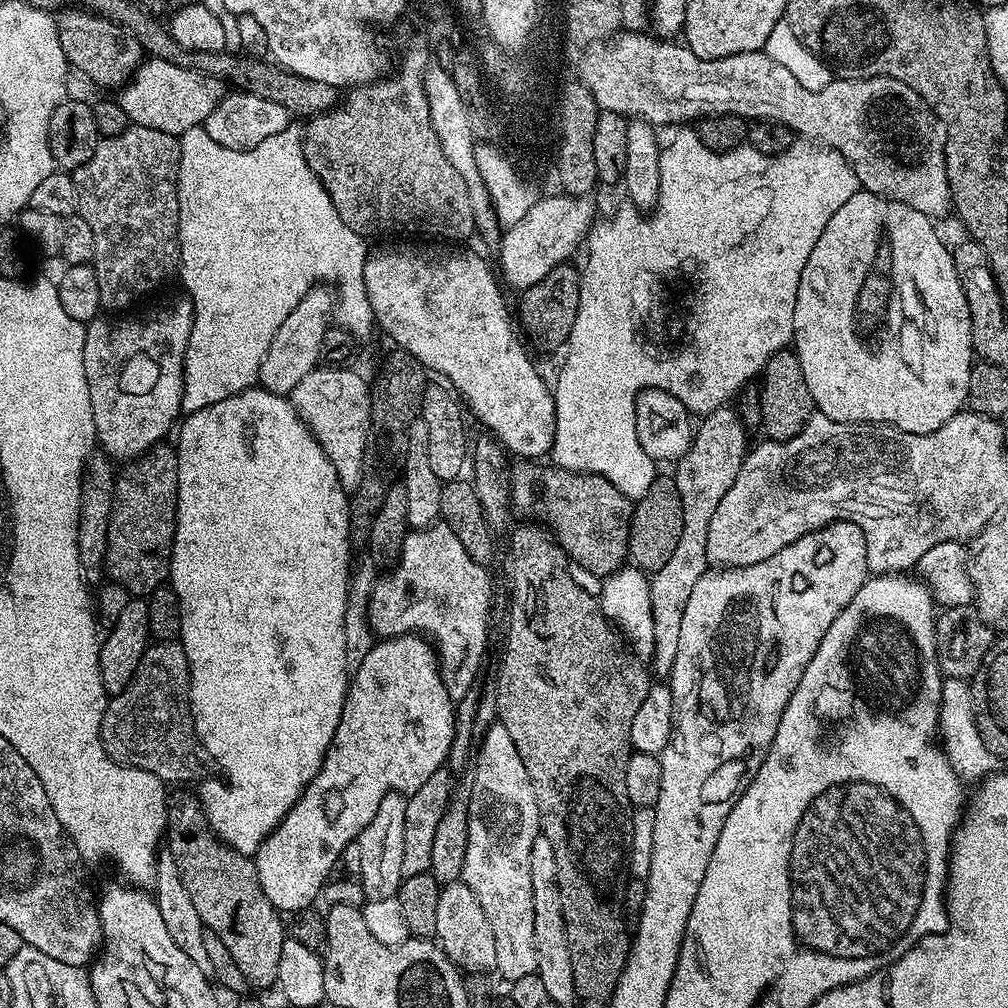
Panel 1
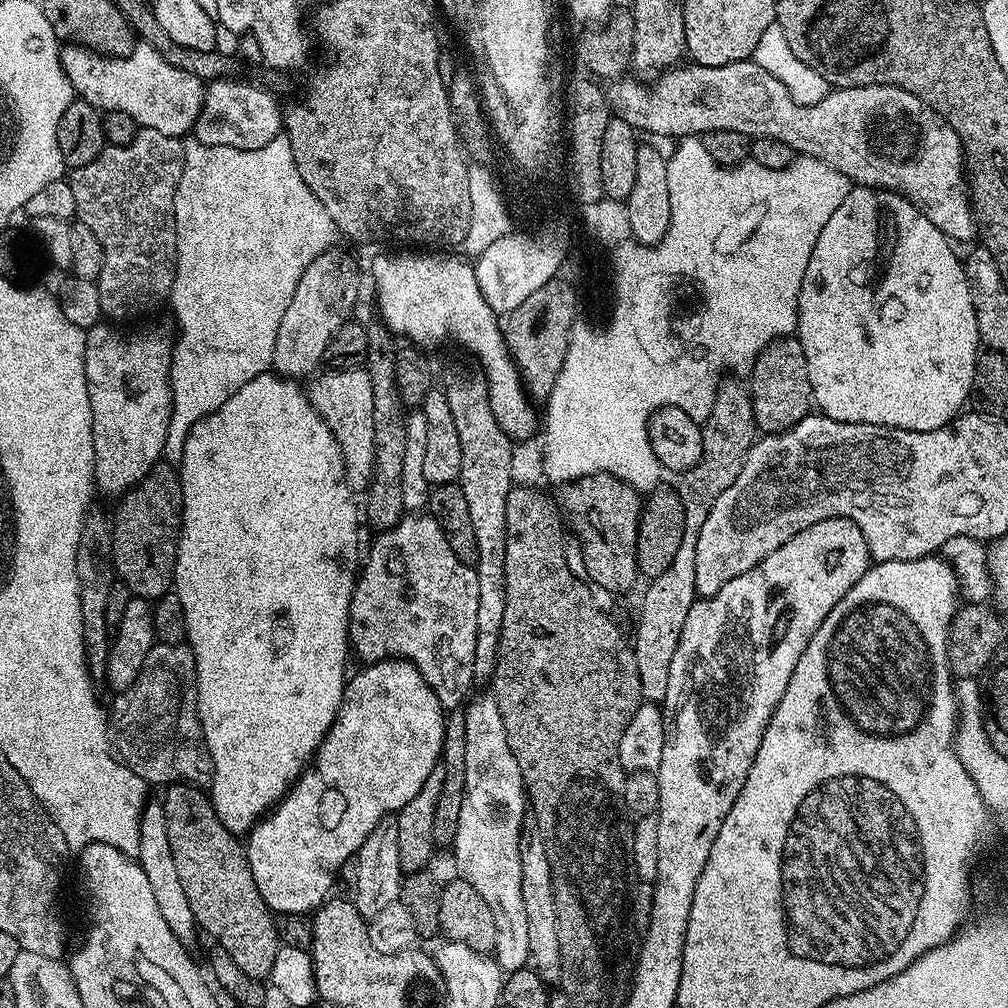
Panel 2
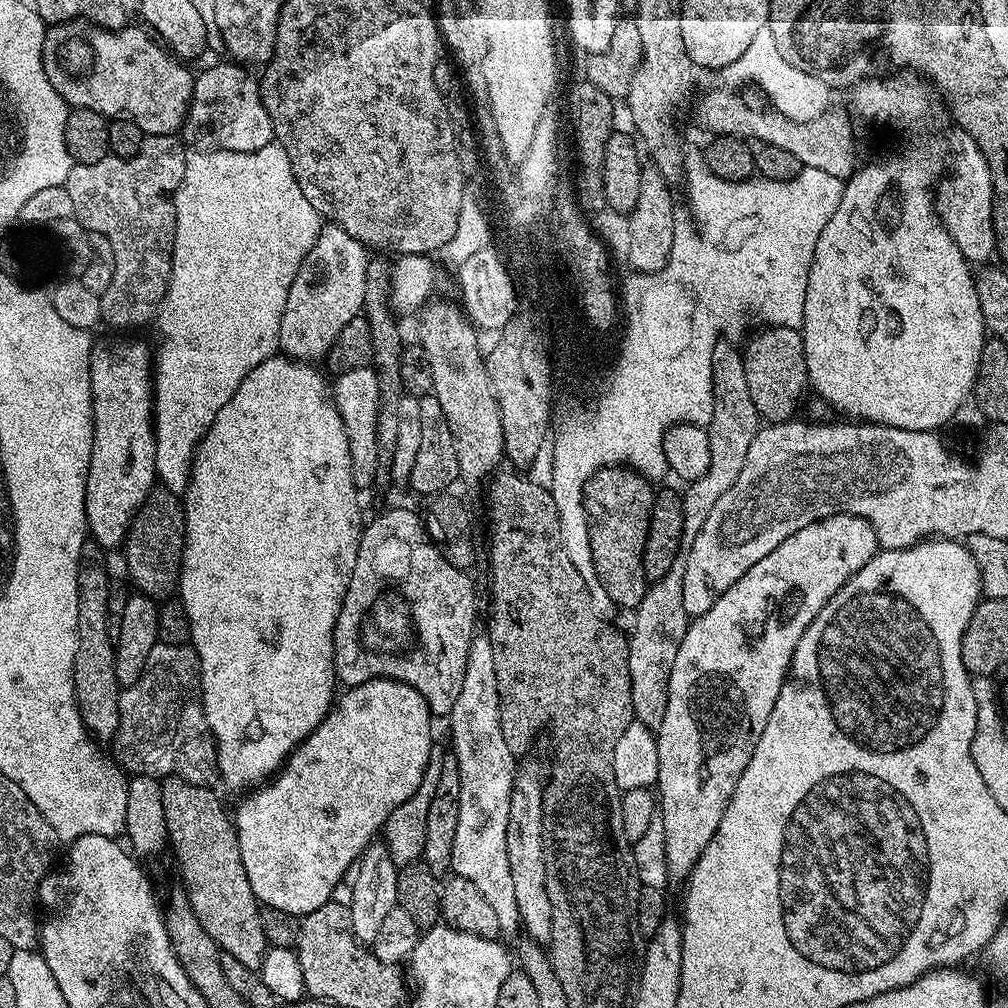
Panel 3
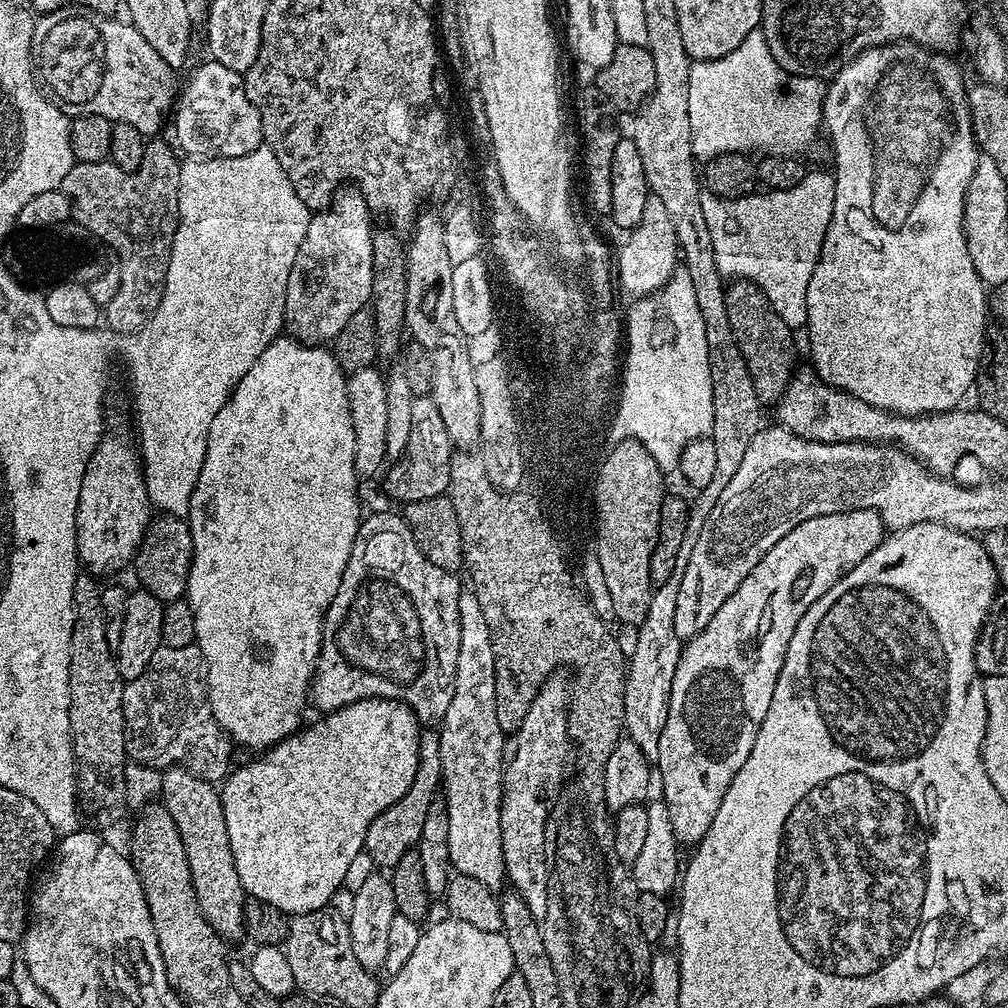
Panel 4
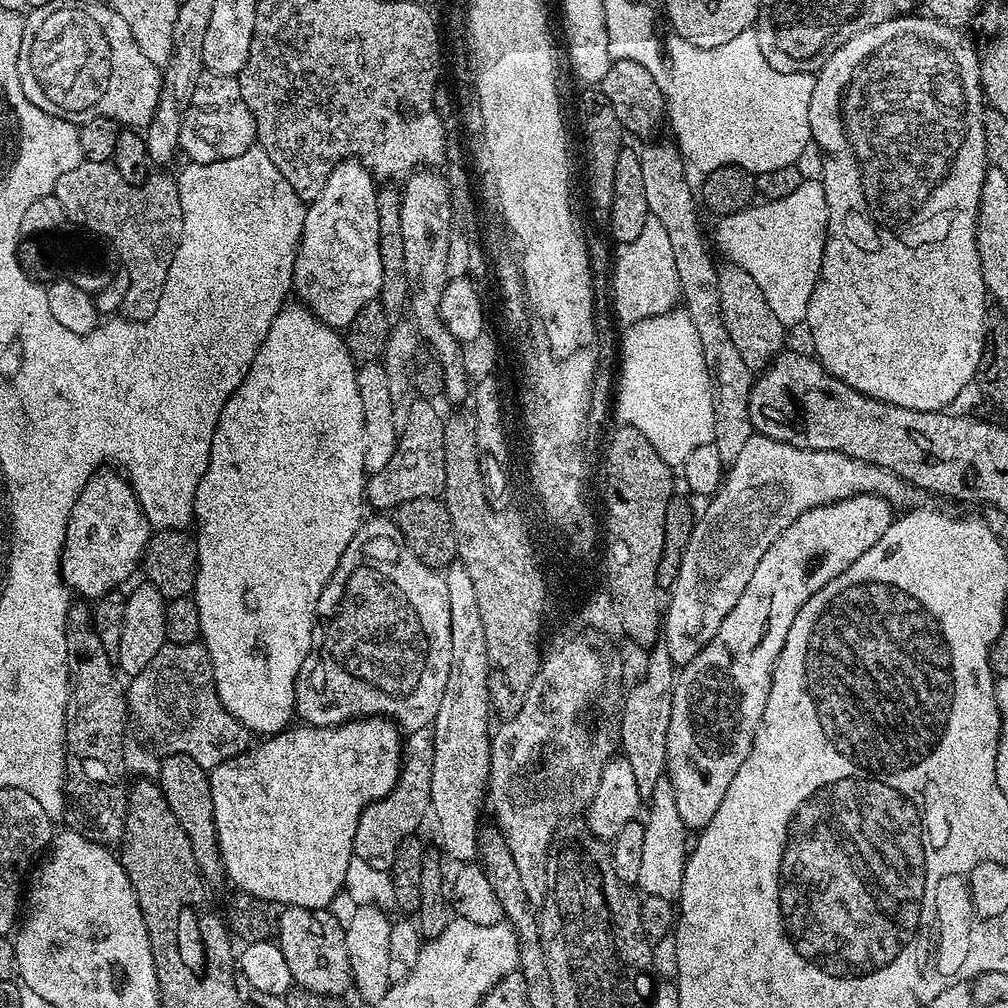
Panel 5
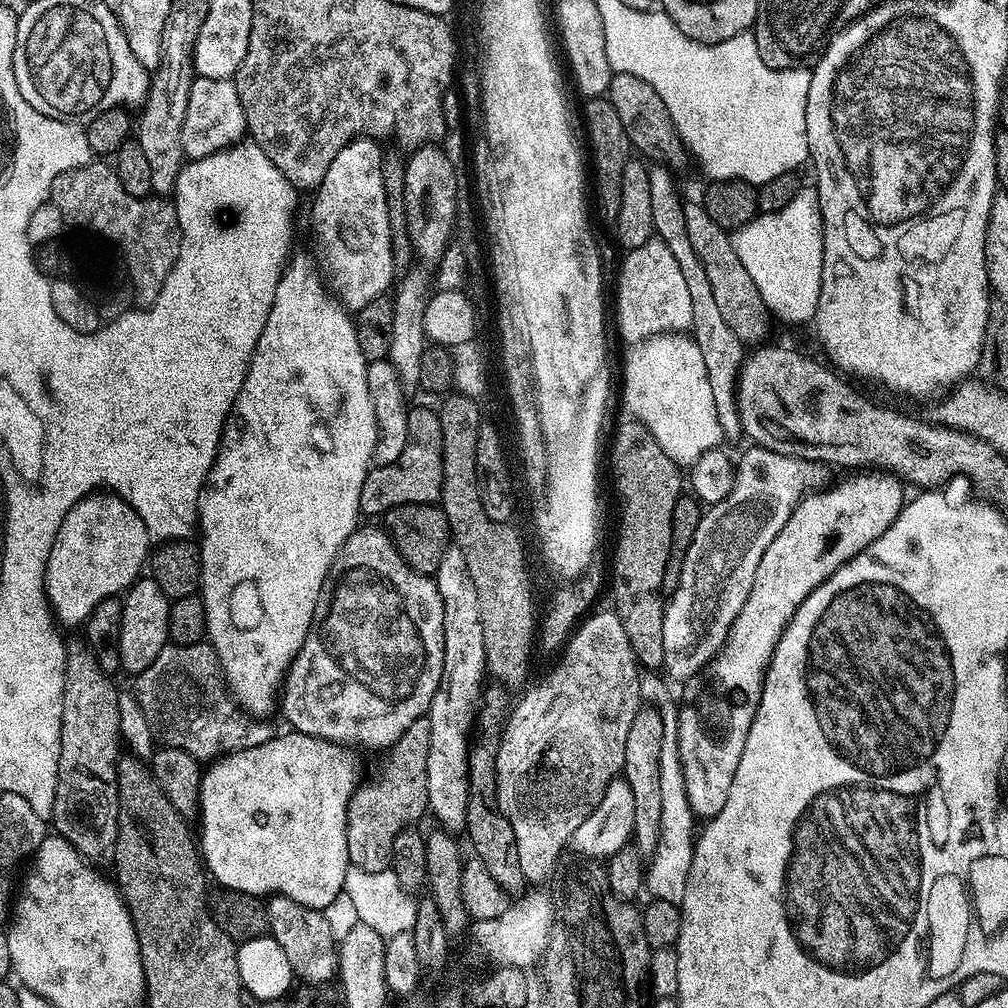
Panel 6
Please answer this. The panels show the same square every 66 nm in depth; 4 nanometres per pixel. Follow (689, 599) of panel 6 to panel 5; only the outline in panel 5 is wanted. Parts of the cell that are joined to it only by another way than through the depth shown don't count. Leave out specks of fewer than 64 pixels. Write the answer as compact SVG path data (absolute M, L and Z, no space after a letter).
M754 434L742 446L738 458L731 461L724 477L723 485L715 496L707 501L708 509L699 513L694 534L690 534L690 546L686 546L686 554L682 554L682 566L678 570L678 578L670 589L672 601L667 601L666 611L662 616L662 647L668 651L673 665L688 664L718 634L718 626L722 626L722 618L734 610L738 598L746 590L746 582L754 578L754 566L770 550L770 546L791 526L806 510L814 510L818 506L833 504L851 496L865 492L871 496L880 496L893 506L911 505L912 499L918 495L917 489L906 480L888 472L882 466L847 456L834 450L810 450L790 446L781 440L769 436Z

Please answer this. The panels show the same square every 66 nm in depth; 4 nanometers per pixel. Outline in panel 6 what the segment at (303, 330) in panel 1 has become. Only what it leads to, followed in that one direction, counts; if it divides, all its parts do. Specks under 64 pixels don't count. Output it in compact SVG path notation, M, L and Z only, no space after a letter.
M357 138L350 141L346 146L342 146L342 150L338 150L338 154L334 154L334 158L330 162L330 166L326 170L326 174L322 178L320 187L315 189L314 196L316 201L312 204L312 232L316 235L316 240L320 243L320 260L324 263L323 271L326 273L326 284L330 289L331 295L335 296L349 312L355 314L362 310L362 306L366 306L366 302L374 302L374 298L385 295L393 287L394 276L397 273L396 263L394 262L394 254L392 253L392 235L390 234L390 212L386 210L386 190L382 190L382 170L384 169L384 158L382 148L379 148L377 141L372 138Z

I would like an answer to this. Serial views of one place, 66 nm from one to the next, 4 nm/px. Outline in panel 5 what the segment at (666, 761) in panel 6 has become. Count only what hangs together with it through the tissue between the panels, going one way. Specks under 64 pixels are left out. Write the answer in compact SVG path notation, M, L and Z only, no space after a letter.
M667 775L658 778L658 786L654 786L654 794L646 804L646 816L647 812L648 820L643 821L646 839L635 887L644 896L654 895L673 902L679 901L686 862L690 858L690 832L685 828L681 816L678 815L678 802L674 799L674 786L668 781Z

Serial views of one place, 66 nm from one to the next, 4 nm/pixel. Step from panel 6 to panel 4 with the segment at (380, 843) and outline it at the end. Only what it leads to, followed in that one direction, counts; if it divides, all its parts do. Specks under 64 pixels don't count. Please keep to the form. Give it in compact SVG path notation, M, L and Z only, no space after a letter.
M424 730L420 733L420 761L418 774L414 774L414 782L410 782L410 790L394 802L374 822L370 822L370 830L366 830L364 851L372 859L373 865L380 870L391 870L398 862L402 862L402 854L413 851L419 842L426 814L431 802L438 797L442 788L442 754L440 753L440 734L436 730Z

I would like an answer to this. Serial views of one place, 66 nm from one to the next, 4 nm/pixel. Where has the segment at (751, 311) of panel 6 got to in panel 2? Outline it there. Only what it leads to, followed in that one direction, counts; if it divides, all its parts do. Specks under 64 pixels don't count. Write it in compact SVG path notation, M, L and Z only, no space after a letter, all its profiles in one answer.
M795 335L780 336L768 343L768 347L756 355L750 369L751 376L752 413L761 433L788 432L813 411L814 401L806 354L802 350L802 342Z

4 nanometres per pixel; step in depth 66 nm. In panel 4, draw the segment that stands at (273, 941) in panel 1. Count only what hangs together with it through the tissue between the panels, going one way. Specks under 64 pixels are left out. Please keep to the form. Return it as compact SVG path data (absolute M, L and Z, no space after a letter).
M173 766L162 771L160 800L165 810L174 818L178 834L186 846L186 862L190 862L190 874L198 906L219 936L225 941L245 939L244 905L246 893L234 866L234 854L230 850L230 838L226 834L226 818L217 785L198 778L183 766Z

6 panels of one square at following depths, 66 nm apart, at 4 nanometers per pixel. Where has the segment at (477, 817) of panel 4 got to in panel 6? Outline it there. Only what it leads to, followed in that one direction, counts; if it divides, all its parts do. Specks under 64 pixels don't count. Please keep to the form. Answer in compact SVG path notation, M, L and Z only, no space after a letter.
M450 546L444 551L442 562L438 562L438 570L434 573L434 579L438 586L438 594L442 594L442 610L444 611L444 678L439 688L436 689L426 717L430 722L430 748L426 758L426 790L431 815L434 814L440 819L441 824L439 825L443 829L456 834L464 828L466 822L468 750L470 737L474 732L474 721L478 716L478 701L482 696L484 676L486 680L482 614L478 614L478 590L474 590L474 582L470 578L470 566L466 566L466 558L460 548Z

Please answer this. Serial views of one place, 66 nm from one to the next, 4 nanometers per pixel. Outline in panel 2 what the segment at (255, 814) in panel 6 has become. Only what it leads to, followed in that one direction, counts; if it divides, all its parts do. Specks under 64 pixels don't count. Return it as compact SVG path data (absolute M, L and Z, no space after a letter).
M389 658L380 660L377 664L364 664L361 669L361 672L353 680L351 677L347 681L344 700L340 704L338 714L334 718L330 730L324 735L324 741L316 749L310 766L301 772L295 784L288 789L287 794L282 797L279 804L271 809L270 814L257 820L252 831L247 833L246 851L250 862L250 870L254 874L254 882L258 882L258 890L262 894L262 898L267 902L273 913L298 912L308 914L319 908L325 900L329 899L331 892L328 891L332 888L332 875L347 860L349 863L355 857L357 850L362 846L362 842L366 842L366 838L372 833L374 826L378 826L380 820L385 819L389 814L399 812L402 806L406 806L406 802L410 802L410 798L414 798L414 794L418 794L418 790L422 790L422 782L426 782L426 778L430 778L432 767L441 763L446 710L440 704L436 691L428 685L426 678L422 678L422 674L416 669L415 664L410 660Z

